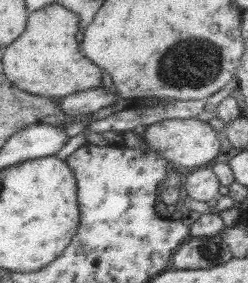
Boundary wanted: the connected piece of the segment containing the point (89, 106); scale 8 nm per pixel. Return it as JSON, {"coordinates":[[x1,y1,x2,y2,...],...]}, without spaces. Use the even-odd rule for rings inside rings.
{"coordinates":[[101,86,100,88,73,92,71,95,63,97,59,102,59,108,67,116,87,115,109,107,118,100,118,93,111,94]]}

